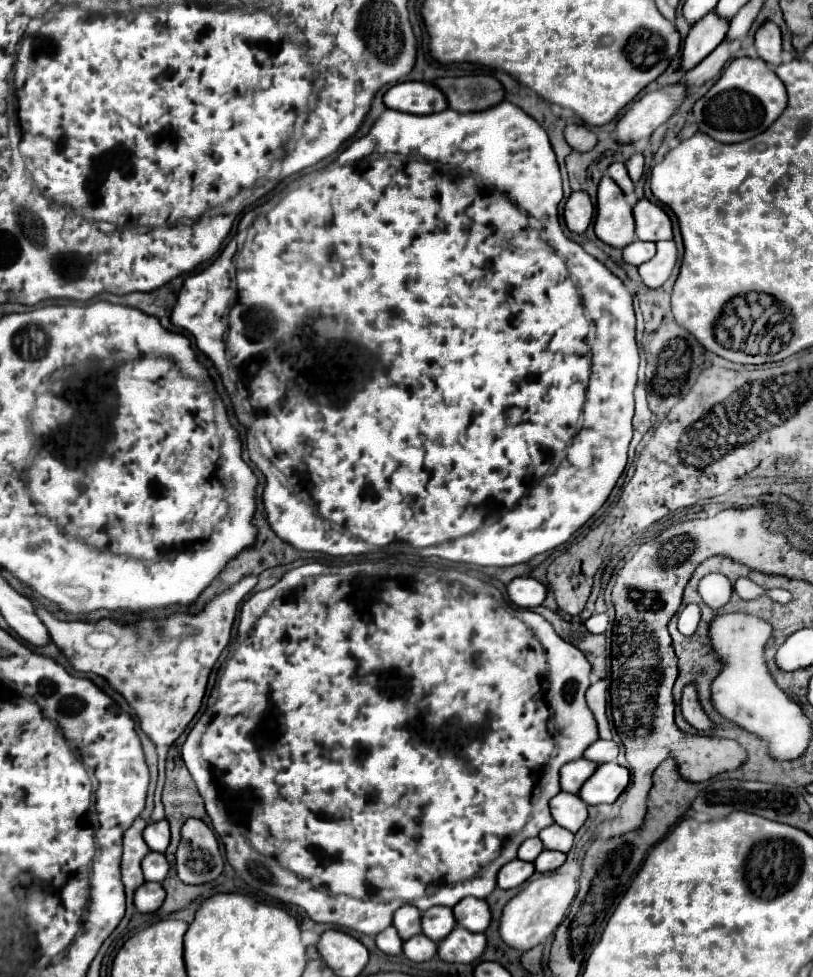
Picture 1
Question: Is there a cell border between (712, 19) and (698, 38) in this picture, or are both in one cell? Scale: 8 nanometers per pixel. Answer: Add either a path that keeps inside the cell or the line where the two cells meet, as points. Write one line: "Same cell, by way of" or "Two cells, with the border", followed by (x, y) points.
Same cell, by way of (703, 29)

